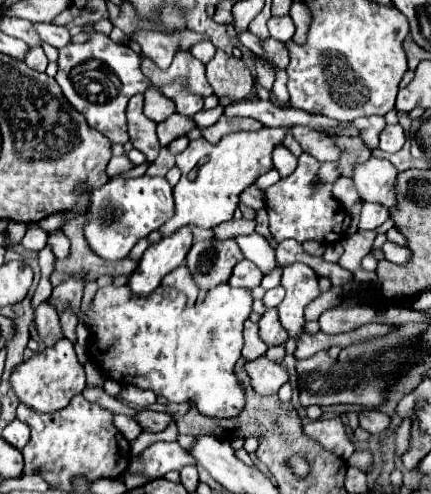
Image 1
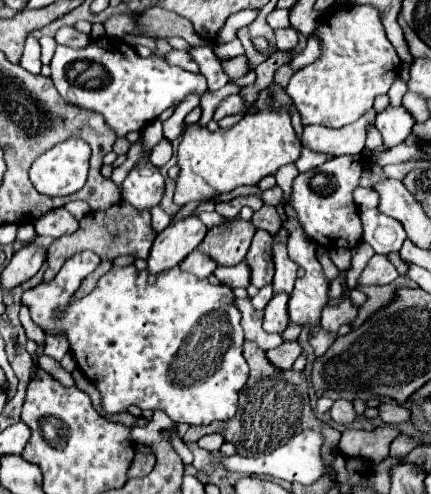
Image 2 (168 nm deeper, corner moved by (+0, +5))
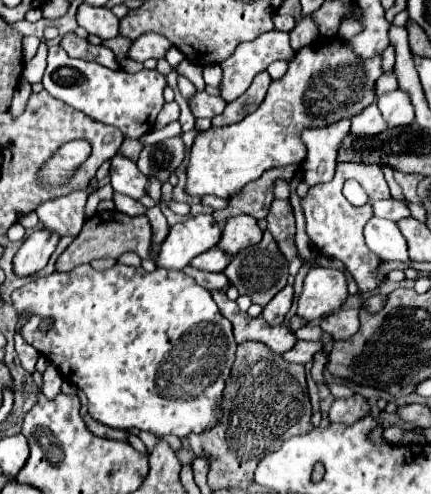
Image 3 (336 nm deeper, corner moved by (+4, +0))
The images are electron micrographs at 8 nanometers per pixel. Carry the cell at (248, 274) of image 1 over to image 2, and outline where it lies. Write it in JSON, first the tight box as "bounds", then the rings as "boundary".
{"bounds":[213,262,251,288],"boundary":[[[241,262],[231,268],[219,266],[213,274],[221,284],[227,284],[231,288],[247,288],[251,284],[251,270],[247,268],[247,262]]]}

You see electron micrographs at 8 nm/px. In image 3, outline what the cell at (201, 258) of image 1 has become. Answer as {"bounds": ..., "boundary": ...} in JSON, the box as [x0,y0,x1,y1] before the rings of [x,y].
{"bounds":[217,215,263,257],"boundary":[[[237,215],[237,217],[231,217],[227,221],[227,225],[223,227],[223,237],[217,247],[233,257],[241,249],[259,243],[261,235],[263,235],[263,231],[259,229],[255,217]]]}

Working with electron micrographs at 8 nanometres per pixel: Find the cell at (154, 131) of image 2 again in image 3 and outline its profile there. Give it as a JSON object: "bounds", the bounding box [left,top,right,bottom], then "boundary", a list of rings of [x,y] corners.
{"bounds":[35,174,110,237],"boundary":[[[109,174],[103,180],[99,180],[96,185],[90,184],[83,191],[73,191],[67,197],[59,197],[55,201],[47,201],[43,205],[39,205],[39,209],[35,209],[35,213],[39,215],[39,221],[59,233],[61,237],[65,235],[79,235],[83,221],[85,221],[85,203],[87,197],[99,188],[110,183]]]}

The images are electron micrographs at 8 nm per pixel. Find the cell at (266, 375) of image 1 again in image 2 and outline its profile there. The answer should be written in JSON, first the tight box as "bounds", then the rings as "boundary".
{"bounds":[265,342,301,370],"boundary":[[[283,342],[279,348],[265,352],[267,360],[279,370],[291,370],[291,366],[299,358],[299,354],[301,354],[301,346],[297,342]]]}

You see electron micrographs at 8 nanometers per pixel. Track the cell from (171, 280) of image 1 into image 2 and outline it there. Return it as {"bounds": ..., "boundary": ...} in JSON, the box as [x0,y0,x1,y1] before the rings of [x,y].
{"bounds":[179,252,217,278],"boundary":[[[191,252],[181,264],[179,268],[183,268],[183,272],[189,272],[189,274],[195,274],[197,278],[207,278],[209,274],[213,274],[213,270],[217,268],[213,260],[209,260],[207,256],[203,256],[201,252]]]}

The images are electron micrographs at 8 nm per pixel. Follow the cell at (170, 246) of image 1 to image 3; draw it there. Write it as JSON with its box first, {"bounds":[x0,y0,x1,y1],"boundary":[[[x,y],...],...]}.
{"bounds":[157,213,221,269],"boundary":[[[207,213],[189,217],[183,223],[171,227],[167,239],[163,241],[157,267],[165,269],[183,269],[191,263],[193,257],[213,249],[221,241],[221,227]]]}

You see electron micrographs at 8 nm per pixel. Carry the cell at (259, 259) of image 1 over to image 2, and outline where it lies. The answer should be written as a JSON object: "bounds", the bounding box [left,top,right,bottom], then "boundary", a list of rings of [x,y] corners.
{"bounds":[201,212,231,228],"boundary":[[[201,212],[201,222],[207,226],[207,228],[213,228],[213,226],[219,226],[219,224],[227,224],[227,222],[231,222],[229,218],[225,218],[225,216],[219,216],[217,212]]]}

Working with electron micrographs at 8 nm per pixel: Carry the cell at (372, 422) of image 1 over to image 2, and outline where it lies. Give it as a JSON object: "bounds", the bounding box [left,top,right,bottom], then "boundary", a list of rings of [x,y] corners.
{"bounds":[379,404,409,424],"boundary":[[[381,404],[379,408],[379,420],[383,424],[401,424],[409,420],[409,410],[401,404]]]}

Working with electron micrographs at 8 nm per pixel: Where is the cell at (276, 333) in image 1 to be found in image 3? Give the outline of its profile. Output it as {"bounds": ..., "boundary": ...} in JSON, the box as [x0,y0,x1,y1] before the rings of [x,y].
{"bounds":[261,285,293,325],"boundary":[[[287,285],[285,289],[281,289],[281,291],[267,303],[267,307],[263,309],[261,315],[265,317],[267,323],[271,323],[271,325],[281,325],[285,313],[291,309],[291,303],[293,303],[293,287]]]}

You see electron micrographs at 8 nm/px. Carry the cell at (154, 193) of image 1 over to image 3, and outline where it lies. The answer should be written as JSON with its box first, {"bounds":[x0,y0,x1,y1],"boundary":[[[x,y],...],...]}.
{"bounds":[109,153,147,199],"boundary":[[[117,153],[111,159],[109,177],[111,177],[111,187],[117,193],[129,195],[133,199],[139,199],[147,193],[147,177],[137,169],[135,161],[127,159],[121,153]]]}

